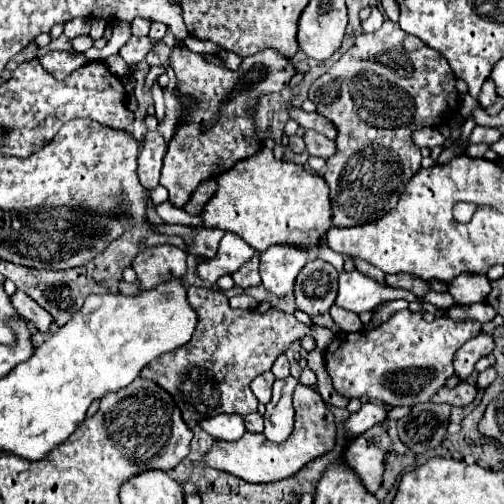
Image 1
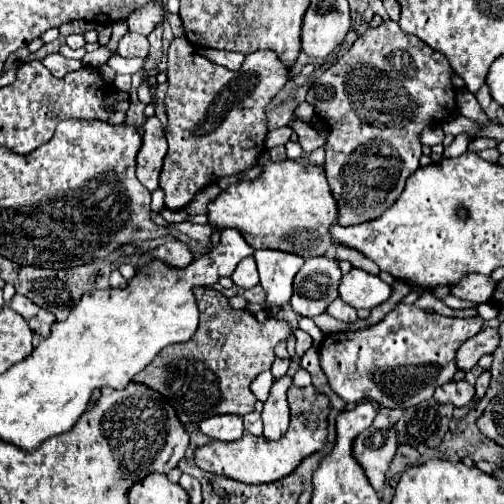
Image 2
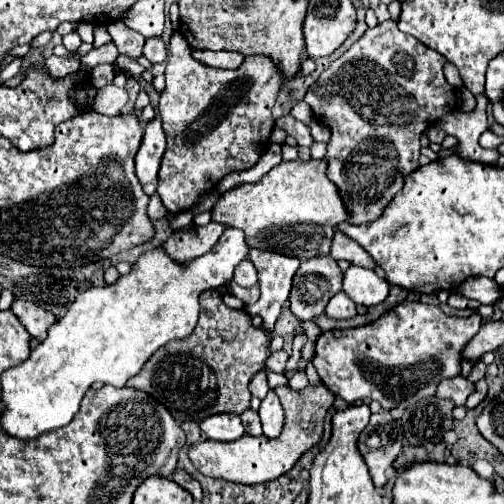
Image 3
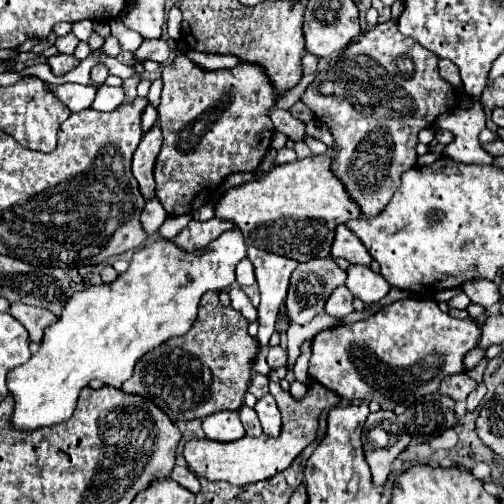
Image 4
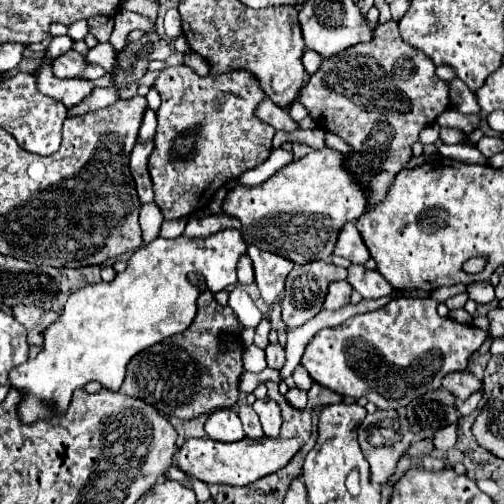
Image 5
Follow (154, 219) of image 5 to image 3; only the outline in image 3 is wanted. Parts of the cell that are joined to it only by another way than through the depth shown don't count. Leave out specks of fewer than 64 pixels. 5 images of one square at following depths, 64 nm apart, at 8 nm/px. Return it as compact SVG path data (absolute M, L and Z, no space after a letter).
M154 194L154 196L150 198L150 206L148 206L148 208L150 208L150 210L148 210L150 220L158 220L158 218L164 218L164 216L166 216L166 208L164 208L164 204L162 204L162 200L160 200L158 194Z

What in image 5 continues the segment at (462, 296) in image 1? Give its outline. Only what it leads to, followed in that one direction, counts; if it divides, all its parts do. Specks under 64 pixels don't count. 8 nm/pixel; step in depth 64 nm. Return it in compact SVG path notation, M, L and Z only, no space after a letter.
M476 282L476 284L470 284L466 288L468 292L468 298L474 300L476 304L488 304L492 302L496 296L494 296L494 286L490 282Z

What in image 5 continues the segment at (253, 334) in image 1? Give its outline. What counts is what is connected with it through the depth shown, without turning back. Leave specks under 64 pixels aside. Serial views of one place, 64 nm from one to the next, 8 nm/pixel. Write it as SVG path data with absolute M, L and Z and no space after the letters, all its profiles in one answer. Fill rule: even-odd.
M206 290L200 294L198 314L188 332L172 336L148 348L148 352L134 356L132 364L128 364L128 376L120 386L120 392L142 398L166 416L182 420L212 414L220 408L232 408L238 402L240 374L244 372L244 344L240 336L242 324L238 316L230 308L220 306L214 300L214 294ZM224 336L230 336L228 344L222 344Z

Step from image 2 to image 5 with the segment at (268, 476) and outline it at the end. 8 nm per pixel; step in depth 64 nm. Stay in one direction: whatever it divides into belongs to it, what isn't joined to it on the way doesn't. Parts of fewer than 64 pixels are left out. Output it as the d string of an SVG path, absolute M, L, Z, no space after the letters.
M266 382L268 386L268 396L272 400L278 402L278 406L282 408L284 414L284 422L282 422L282 432L278 438L260 438L260 440L252 440L252 438L242 438L238 442L232 444L220 444L214 442L210 438L190 438L184 442L184 446L176 452L174 462L186 472L190 474L194 480L202 480L208 484L230 484L230 486L246 486L252 484L256 480L260 480L262 476L274 474L280 468L284 468L292 456L310 440L312 434L312 406L328 406L328 404L338 404L342 402L340 394L320 386L320 384L312 384L312 388L308 390L308 406L304 410L294 408L286 396L282 396L278 392L278 384L276 382Z

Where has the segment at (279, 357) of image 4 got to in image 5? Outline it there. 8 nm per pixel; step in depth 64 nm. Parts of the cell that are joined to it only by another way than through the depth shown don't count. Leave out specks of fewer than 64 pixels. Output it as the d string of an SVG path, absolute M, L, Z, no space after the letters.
M268 344L266 348L266 362L270 368L280 370L284 366L284 348L280 344Z

